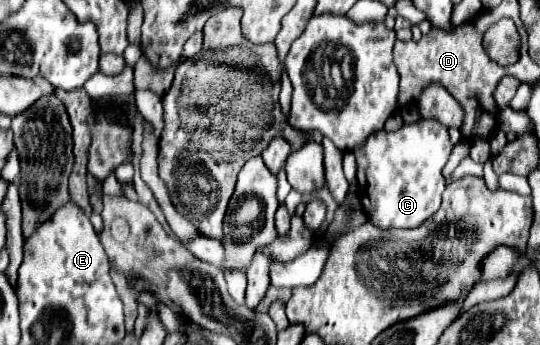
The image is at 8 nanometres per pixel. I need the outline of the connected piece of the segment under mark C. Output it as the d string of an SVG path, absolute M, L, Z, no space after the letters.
M436 119L402 125L396 133L378 131L364 147L354 149L358 163L358 199L378 229L414 229L424 225L440 207L444 191L442 169L452 153L448 129Z

